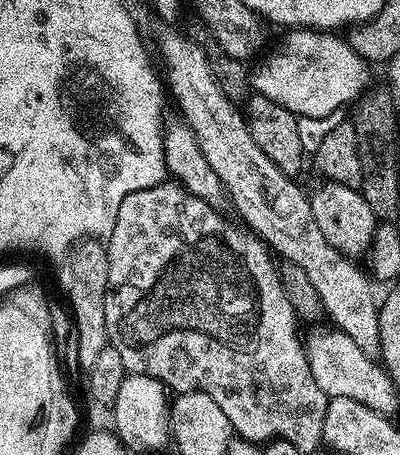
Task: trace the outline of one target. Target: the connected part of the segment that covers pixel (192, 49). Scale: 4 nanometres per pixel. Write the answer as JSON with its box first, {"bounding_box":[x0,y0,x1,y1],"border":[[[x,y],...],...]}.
{"bounding_box":[161,28,379,356],"border":[[[167,28],[163,34],[161,46],[163,54],[167,60],[167,80],[166,87],[175,96],[175,102],[179,105],[179,110],[183,113],[182,121],[193,132],[193,136],[197,140],[197,144],[201,148],[201,156],[205,156],[205,160],[209,160],[209,168],[213,168],[213,172],[217,172],[217,176],[221,180],[226,197],[231,197],[231,202],[235,205],[235,210],[252,226],[254,233],[280,259],[297,264],[297,268],[305,271],[305,276],[309,280],[309,284],[313,284],[313,288],[319,297],[320,307],[332,318],[334,329],[345,332],[345,336],[349,336],[349,340],[353,340],[353,344],[357,344],[357,348],[361,348],[361,352],[365,352],[370,356],[379,354],[379,306],[377,298],[375,302],[375,290],[372,279],[366,273],[362,274],[357,267],[354,266],[352,259],[346,254],[342,254],[335,246],[329,244],[329,240],[325,240],[325,236],[321,236],[321,228],[317,228],[317,224],[311,215],[311,199],[301,187],[295,183],[294,177],[288,176],[281,172],[281,168],[277,168],[277,164],[273,164],[273,160],[269,160],[269,156],[265,156],[265,152],[261,152],[261,148],[257,148],[257,144],[253,140],[253,136],[247,127],[247,119],[244,111],[240,109],[229,96],[225,96],[225,92],[221,90],[221,85],[210,71],[209,60],[203,51],[200,43],[194,38],[185,38],[178,34],[177,31],[171,30],[175,28]]]}

